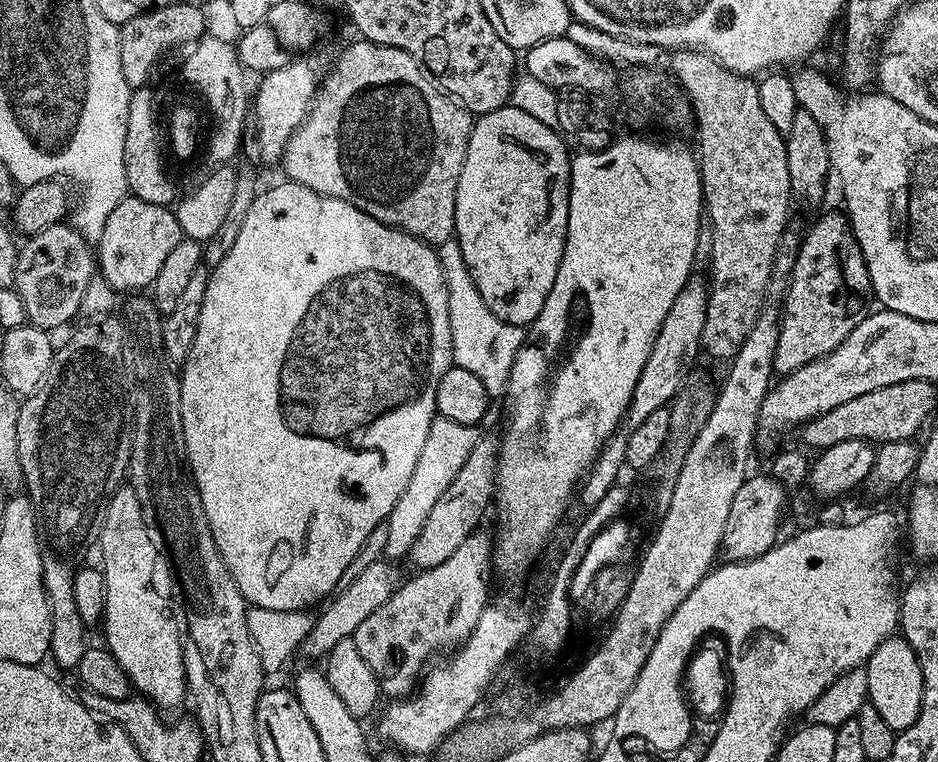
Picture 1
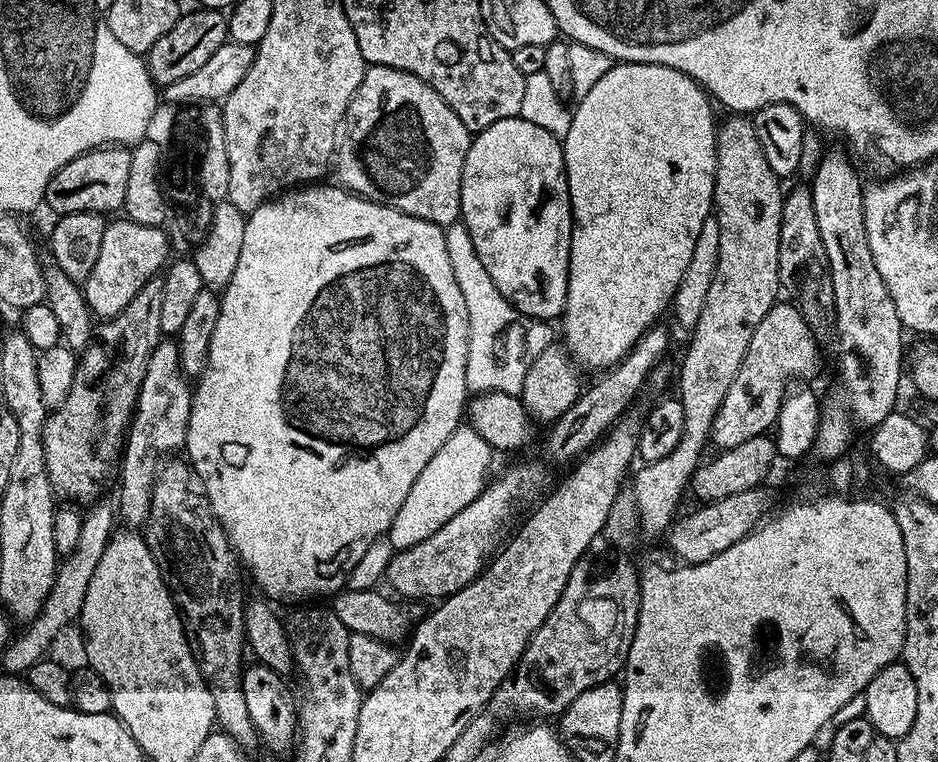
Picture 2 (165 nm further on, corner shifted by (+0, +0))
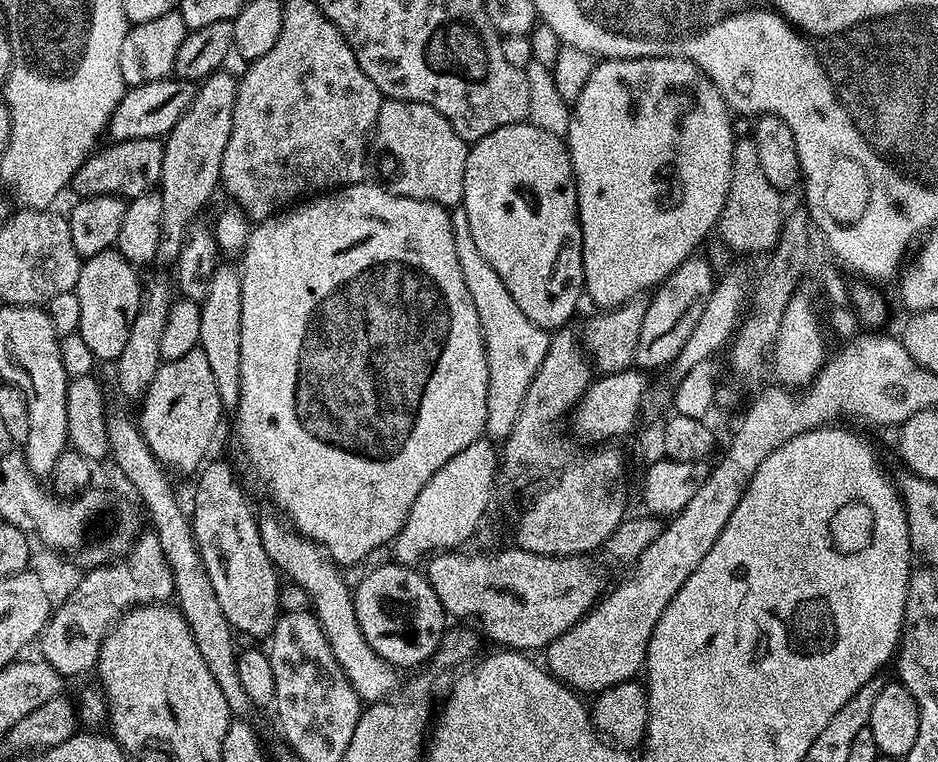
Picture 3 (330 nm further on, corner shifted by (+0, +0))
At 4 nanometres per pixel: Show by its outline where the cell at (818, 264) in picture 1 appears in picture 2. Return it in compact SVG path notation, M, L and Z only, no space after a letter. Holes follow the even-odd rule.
M778 302L768 311L766 318L758 322L758 330L754 330L750 346L746 346L742 366L738 366L738 374L734 374L734 382L730 382L730 390L726 390L726 398L722 398L722 406L718 406L718 414L714 418L710 440L713 445L717 444L717 449L725 450L739 446L756 435L767 433L775 425L782 410L784 397L793 387L792 380L807 381L804 379L814 375L816 367L820 364L820 348L816 345L817 333L812 325L806 323L799 307L795 303L788 303Z

